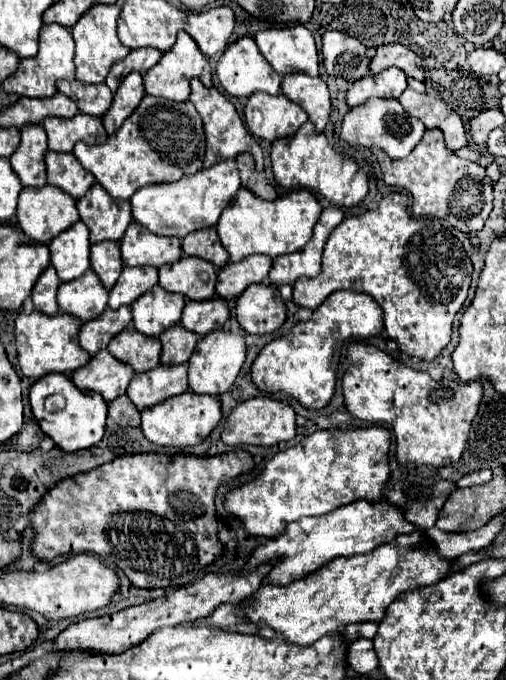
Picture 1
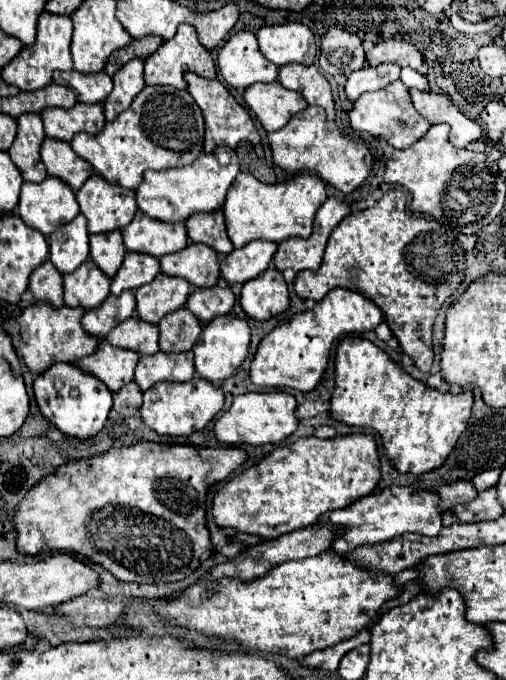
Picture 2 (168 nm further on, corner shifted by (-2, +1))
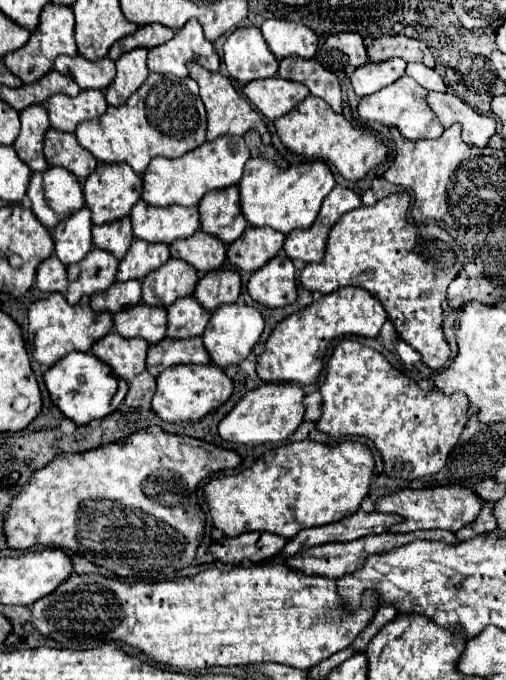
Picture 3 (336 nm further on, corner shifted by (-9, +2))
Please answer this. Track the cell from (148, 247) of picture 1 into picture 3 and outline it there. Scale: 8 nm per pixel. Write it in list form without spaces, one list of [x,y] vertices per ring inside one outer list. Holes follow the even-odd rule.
[[[139,200],[131,210],[133,234],[147,242],[167,242],[177,238],[189,238],[199,230],[199,210],[185,210],[185,206],[149,206]]]

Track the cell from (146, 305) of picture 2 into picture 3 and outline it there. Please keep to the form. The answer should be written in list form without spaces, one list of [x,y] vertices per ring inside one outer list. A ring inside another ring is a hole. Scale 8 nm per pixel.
[[[171,258],[159,270],[143,278],[143,296],[141,300],[151,306],[171,306],[177,298],[191,296],[199,274],[185,260]]]

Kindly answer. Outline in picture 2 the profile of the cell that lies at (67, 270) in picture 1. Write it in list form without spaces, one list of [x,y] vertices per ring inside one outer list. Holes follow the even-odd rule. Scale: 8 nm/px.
[[[78,215],[74,221],[58,227],[58,231],[48,237],[48,249],[50,261],[60,273],[72,273],[78,269],[90,253],[86,217]]]

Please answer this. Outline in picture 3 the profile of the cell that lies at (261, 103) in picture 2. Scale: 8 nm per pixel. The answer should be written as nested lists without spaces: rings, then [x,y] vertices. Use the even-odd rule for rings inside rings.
[[[271,76],[245,84],[243,94],[251,100],[251,104],[255,104],[255,108],[261,110],[263,116],[275,120],[305,100],[305,96],[309,96],[309,88],[281,76]]]

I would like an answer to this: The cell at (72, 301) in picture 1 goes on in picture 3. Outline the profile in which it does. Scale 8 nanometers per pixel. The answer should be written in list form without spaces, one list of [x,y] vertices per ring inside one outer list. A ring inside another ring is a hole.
[[[93,248],[81,262],[67,266],[69,272],[69,290],[65,294],[69,304],[77,304],[81,296],[91,296],[95,292],[107,290],[115,282],[117,258],[109,252]]]

